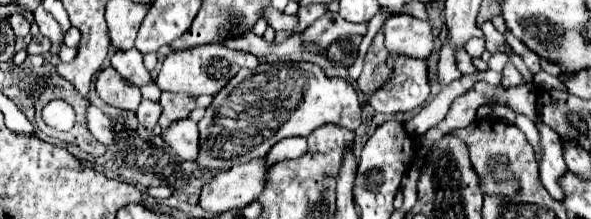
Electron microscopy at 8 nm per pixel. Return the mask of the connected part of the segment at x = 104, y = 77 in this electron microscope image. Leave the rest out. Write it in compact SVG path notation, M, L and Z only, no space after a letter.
M107 67L99 73L95 89L99 97L117 109L127 109L135 111L141 101L141 91L137 85L125 81L113 67Z

